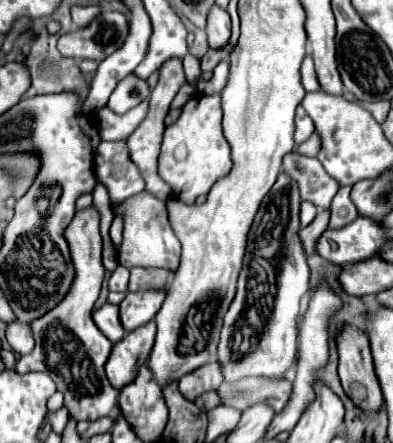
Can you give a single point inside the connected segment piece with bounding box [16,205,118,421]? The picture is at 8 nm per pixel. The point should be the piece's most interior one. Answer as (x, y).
(69, 347)

